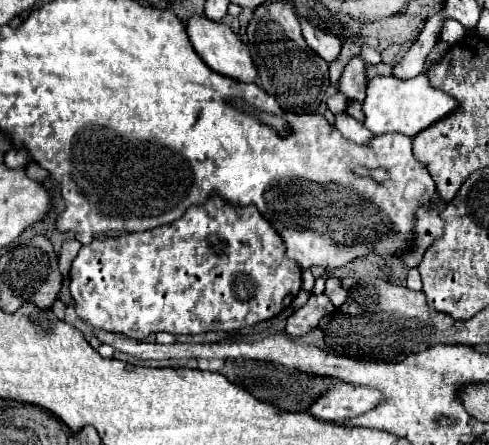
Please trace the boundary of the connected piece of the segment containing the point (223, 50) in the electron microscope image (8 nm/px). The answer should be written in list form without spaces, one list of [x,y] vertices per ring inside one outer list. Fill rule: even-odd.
[[[190,15],[186,19],[186,33],[188,33],[188,39],[190,39],[194,51],[200,55],[200,59],[212,71],[216,71],[220,75],[226,75],[226,77],[232,77],[232,79],[238,79],[238,81],[246,81],[246,83],[254,81],[256,67],[252,63],[248,47],[240,41],[240,37],[228,25],[210,21],[210,19],[200,17],[200,15]]]

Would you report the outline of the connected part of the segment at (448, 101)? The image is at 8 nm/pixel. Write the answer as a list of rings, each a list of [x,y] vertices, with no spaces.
[[[394,75],[390,77],[374,77],[368,83],[366,89],[366,101],[362,101],[362,113],[364,113],[364,127],[372,131],[374,135],[382,135],[388,131],[396,131],[408,137],[414,137],[434,121],[446,117],[456,109],[456,99],[450,97],[444,91],[436,91],[428,85],[426,75],[418,75],[414,79],[402,81]]]

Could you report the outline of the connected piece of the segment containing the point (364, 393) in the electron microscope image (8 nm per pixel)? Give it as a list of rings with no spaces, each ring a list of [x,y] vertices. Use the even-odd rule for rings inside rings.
[[[324,377],[326,391],[310,405],[308,413],[324,423],[340,423],[362,415],[382,401],[382,395],[370,387],[354,387],[336,377]]]

